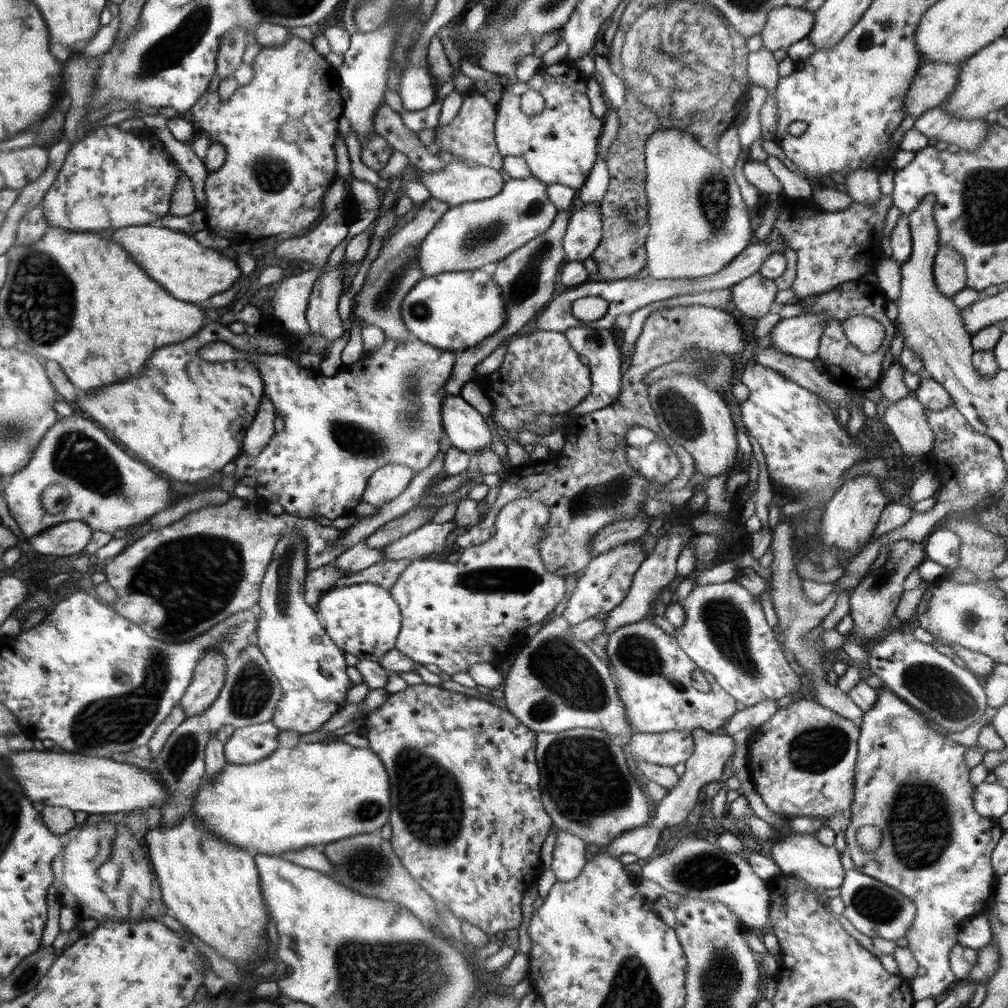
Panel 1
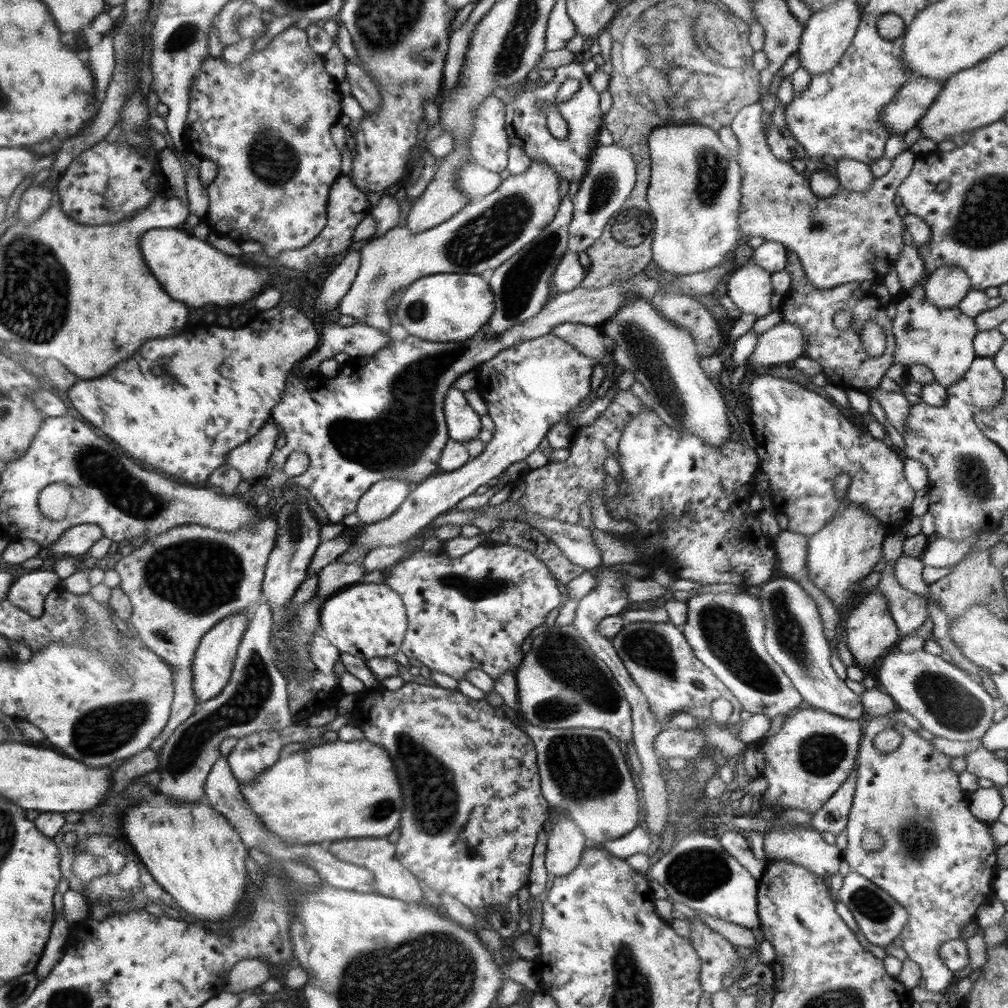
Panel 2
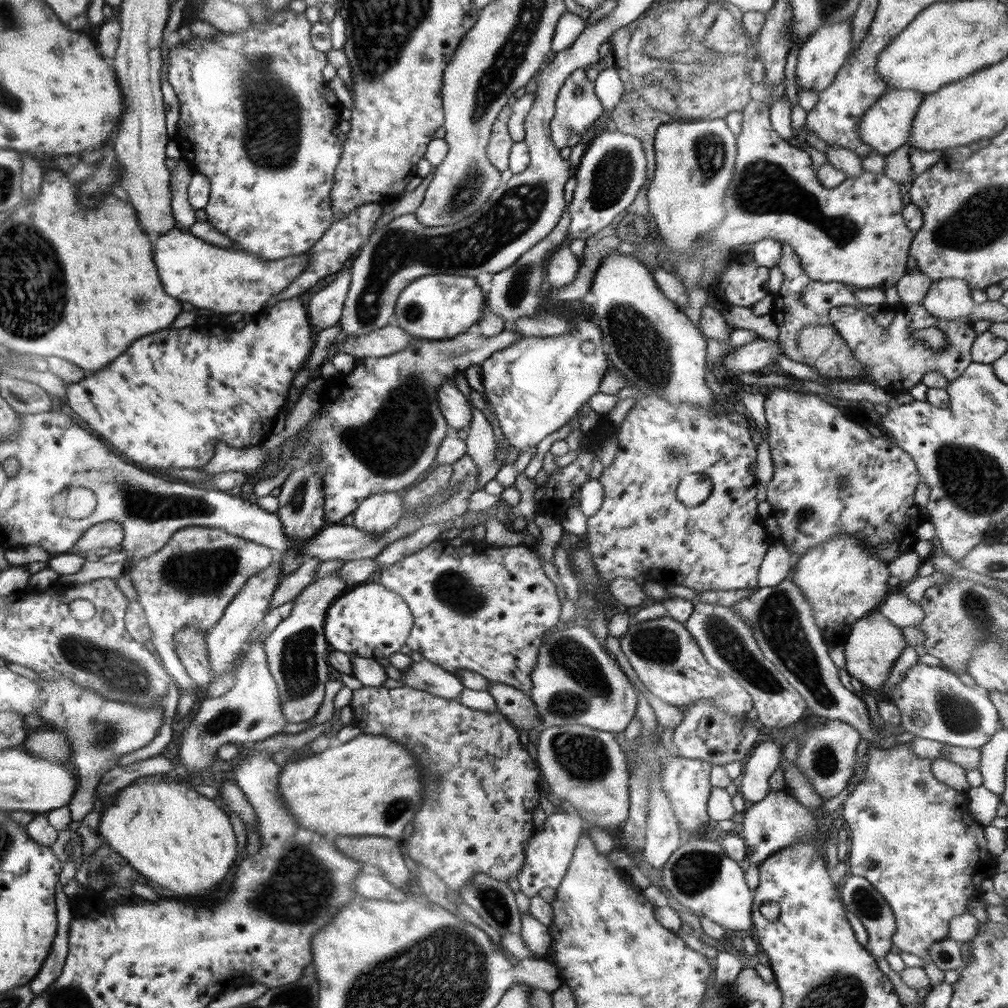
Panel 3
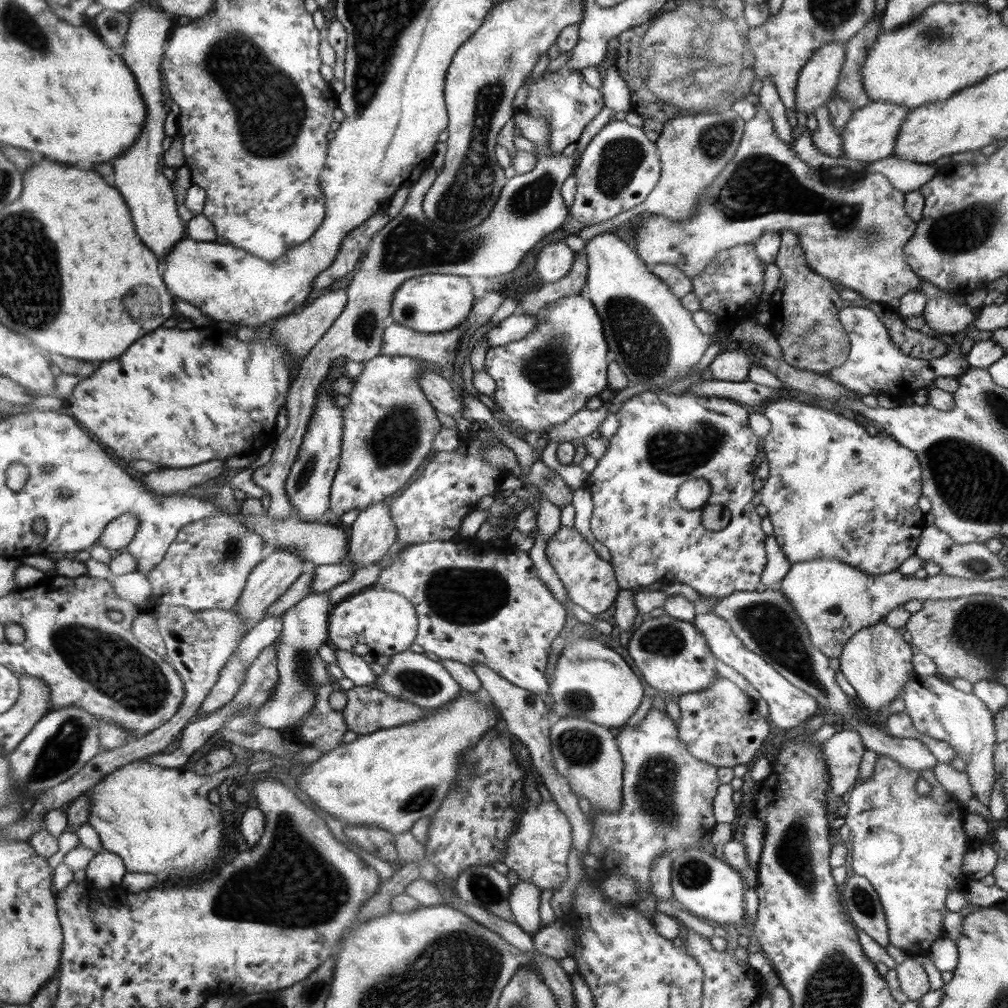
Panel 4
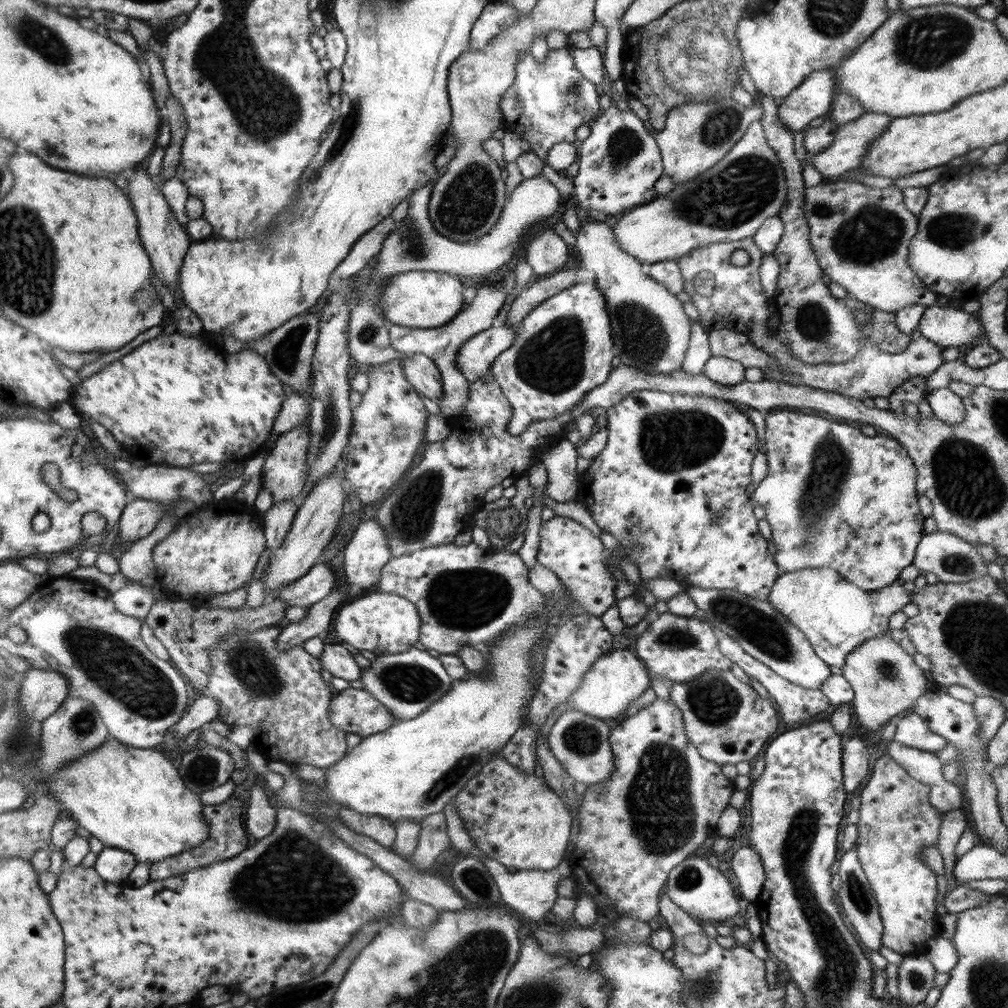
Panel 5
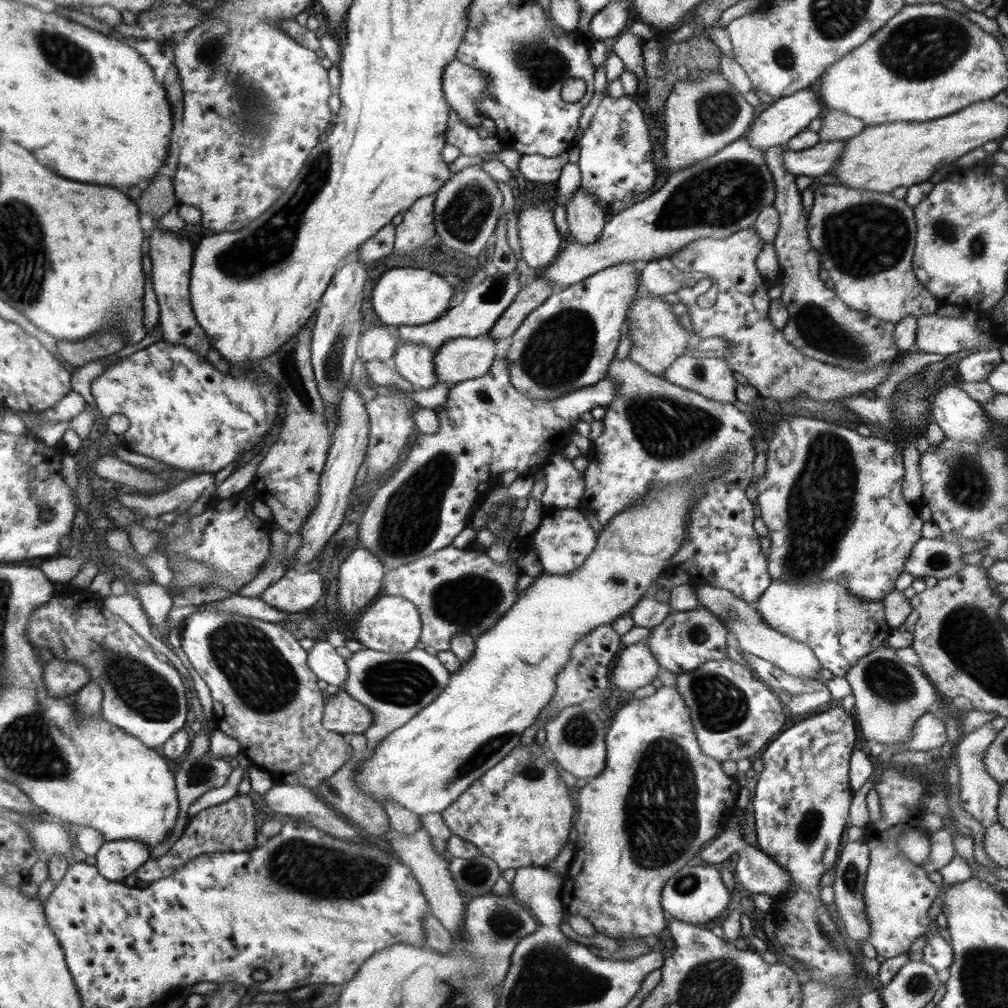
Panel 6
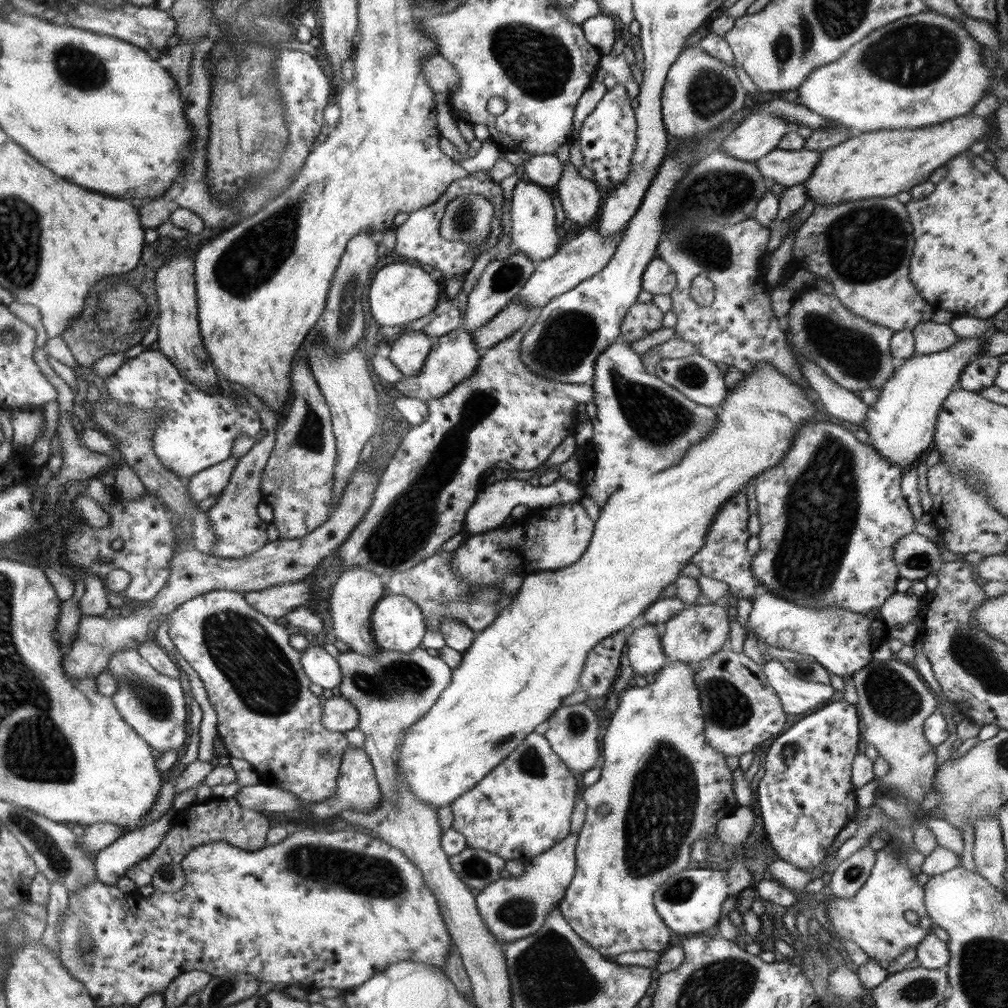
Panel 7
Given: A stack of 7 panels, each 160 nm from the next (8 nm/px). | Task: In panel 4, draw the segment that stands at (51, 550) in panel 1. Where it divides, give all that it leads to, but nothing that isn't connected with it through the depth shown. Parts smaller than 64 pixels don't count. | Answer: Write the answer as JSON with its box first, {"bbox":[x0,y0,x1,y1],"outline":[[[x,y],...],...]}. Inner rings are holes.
{"bbox":[96,513,139,550],"outline":[[[126,513],[111,520],[104,527],[96,544],[110,550],[120,550],[127,547],[137,535],[139,527],[138,517],[135,514]]]}

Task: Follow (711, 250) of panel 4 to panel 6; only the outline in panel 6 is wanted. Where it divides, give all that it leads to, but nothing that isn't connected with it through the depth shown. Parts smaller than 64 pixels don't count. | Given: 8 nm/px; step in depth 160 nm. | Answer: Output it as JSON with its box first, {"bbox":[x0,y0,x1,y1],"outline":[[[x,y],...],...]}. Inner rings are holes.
{"bbox":[538,136,940,323],"outline":[[[746,136],[728,144],[710,159],[700,161],[685,169],[679,169],[676,174],[669,176],[666,183],[648,198],[635,203],[630,208],[612,215],[603,228],[603,234],[592,244],[572,242],[560,251],[556,258],[544,267],[538,277],[545,278],[553,284],[556,291],[578,284],[587,276],[592,276],[616,263],[644,264],[652,259],[668,257],[679,251],[686,244],[699,238],[726,238],[734,232],[745,228],[755,227],[761,208],[773,206],[775,199],[775,184],[772,173],[766,164],[765,152],[752,147]],[[819,185],[814,190],[809,213],[809,241],[813,253],[819,255],[821,268],[829,272],[834,281],[834,291],[850,309],[866,312],[880,320],[898,323],[905,316],[926,316],[936,313],[940,307],[935,296],[918,282],[913,271],[913,254],[917,225],[913,208],[904,199],[896,199],[891,193],[858,190],[842,185]]]}

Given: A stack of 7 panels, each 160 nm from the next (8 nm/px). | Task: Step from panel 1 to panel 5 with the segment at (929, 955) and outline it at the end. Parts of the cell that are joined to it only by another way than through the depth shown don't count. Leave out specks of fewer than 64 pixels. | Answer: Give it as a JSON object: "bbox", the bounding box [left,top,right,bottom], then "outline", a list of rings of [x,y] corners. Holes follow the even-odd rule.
{"bbox":[855,754,944,956],"outline":[[[888,754],[878,758],[872,770],[872,776],[860,796],[862,801],[858,809],[858,839],[855,849],[879,906],[883,924],[882,946],[903,956],[923,956],[927,940],[940,936],[935,903],[940,878],[926,866],[921,858],[921,850],[930,845],[937,846],[944,812],[936,810],[930,804],[928,785],[910,776],[906,769]]]}

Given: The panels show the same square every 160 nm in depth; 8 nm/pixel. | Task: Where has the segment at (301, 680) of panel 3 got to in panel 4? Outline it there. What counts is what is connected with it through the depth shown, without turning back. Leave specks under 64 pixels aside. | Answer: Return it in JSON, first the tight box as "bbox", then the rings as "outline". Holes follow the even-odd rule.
{"bbox":[255,592,330,730],"outline":[[[328,592],[311,593],[291,606],[282,617],[283,628],[278,638],[278,680],[274,684],[268,701],[257,710],[255,722],[261,728],[278,730],[290,727],[303,716],[309,715],[314,706],[318,688],[330,682],[330,673],[324,667],[325,661],[320,658],[318,649],[329,644],[329,612]]]}

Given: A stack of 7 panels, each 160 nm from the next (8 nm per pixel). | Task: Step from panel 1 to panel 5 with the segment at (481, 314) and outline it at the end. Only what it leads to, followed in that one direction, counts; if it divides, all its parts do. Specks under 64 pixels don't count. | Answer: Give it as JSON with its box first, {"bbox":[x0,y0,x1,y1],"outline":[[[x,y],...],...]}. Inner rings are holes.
{"bbox":[378,271,465,328],"outline":[[[408,271],[391,276],[379,296],[378,306],[387,320],[393,324],[412,328],[434,328],[450,322],[465,308],[464,287],[458,276],[445,272]]]}

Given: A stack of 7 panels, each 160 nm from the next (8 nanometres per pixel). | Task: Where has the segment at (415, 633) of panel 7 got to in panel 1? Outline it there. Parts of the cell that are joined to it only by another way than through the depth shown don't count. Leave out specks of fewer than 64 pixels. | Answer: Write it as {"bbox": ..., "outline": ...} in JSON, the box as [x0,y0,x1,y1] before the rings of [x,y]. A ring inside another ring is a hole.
{"bbox":[314,584,401,662],"outline":[[[374,584],[336,586],[322,594],[314,605],[324,631],[344,652],[359,659],[379,662],[396,646],[401,628],[401,610],[390,592]]]}

